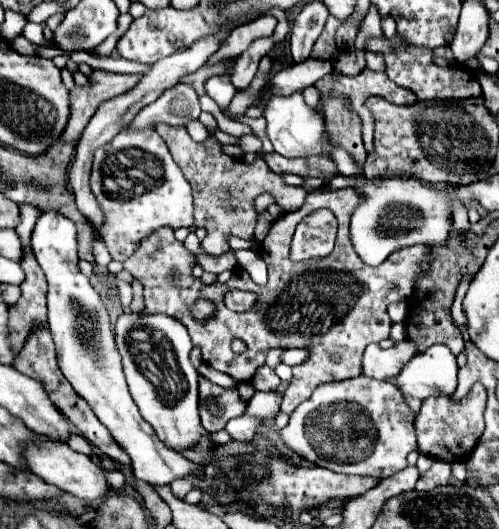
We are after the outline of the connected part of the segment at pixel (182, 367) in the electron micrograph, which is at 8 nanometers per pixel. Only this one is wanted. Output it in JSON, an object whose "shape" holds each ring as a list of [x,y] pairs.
{"shape":[[[121,314],[115,324],[115,342],[123,358],[125,378],[141,416],[153,426],[157,438],[179,454],[197,446],[199,438],[207,436],[213,442],[226,444],[232,438],[225,432],[209,434],[199,420],[197,408],[197,370],[189,362],[189,352],[193,348],[189,332],[181,322],[165,314]]]}

